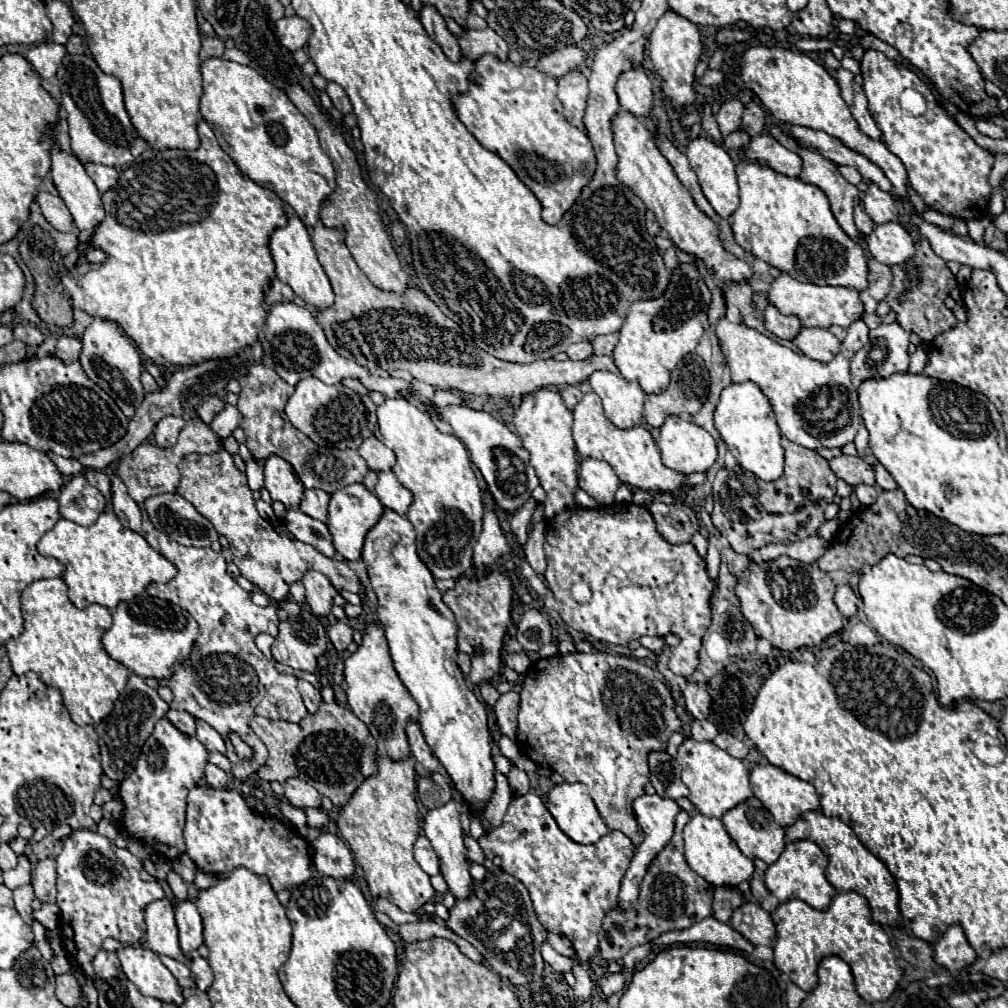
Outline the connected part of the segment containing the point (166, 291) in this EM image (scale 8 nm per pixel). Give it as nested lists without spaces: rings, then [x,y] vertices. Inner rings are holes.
[[[199,120],[197,134],[201,140],[197,150],[159,150],[119,174],[117,186],[101,194],[105,220],[95,228],[87,244],[77,246],[81,258],[75,262],[75,268],[59,280],[75,310],[117,322],[135,346],[157,366],[229,358],[259,338],[267,318],[263,294],[267,282],[275,276],[269,236],[275,228],[287,224],[281,198],[255,184],[235,166],[221,150],[205,120]],[[87,248],[101,250],[107,260],[101,264],[87,262],[83,256]]]

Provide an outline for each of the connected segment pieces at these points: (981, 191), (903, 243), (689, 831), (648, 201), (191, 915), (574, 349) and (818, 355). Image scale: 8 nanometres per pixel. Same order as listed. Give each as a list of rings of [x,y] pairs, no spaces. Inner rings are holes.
[[[867,50],[861,60],[863,90],[869,100],[869,110],[877,122],[887,148],[905,164],[913,190],[925,200],[931,210],[953,216],[957,220],[985,218],[991,198],[989,172],[993,154],[973,142],[973,138],[947,116],[935,100],[929,86],[909,68],[889,60],[883,52]],[[905,88],[913,88],[927,100],[923,116],[911,116],[899,106],[899,96]]]
[[[887,222],[883,226],[875,226],[873,232],[867,236],[867,248],[875,260],[887,266],[905,262],[915,254],[913,240],[899,222]]]
[[[703,814],[691,816],[689,824],[683,832],[685,838],[685,858],[693,872],[697,872],[701,878],[705,878],[713,886],[737,886],[745,880],[751,880],[753,876],[753,860],[743,856],[741,850],[731,842],[731,836],[727,834],[723,822],[719,818],[709,818]]]
[[[619,112],[613,118],[613,140],[615,140],[615,148],[617,148],[617,156],[619,156],[617,178],[643,200],[647,210],[651,210],[655,214],[655,218],[659,220],[659,226],[669,232],[671,242],[681,252],[687,252],[687,254],[703,260],[703,264],[721,282],[741,284],[743,280],[751,280],[753,278],[751,264],[747,264],[745,260],[739,260],[737,256],[733,256],[731,252],[725,250],[725,246],[719,238],[717,220],[699,210],[699,206],[691,198],[689,190],[675,176],[667,158],[663,158],[663,154],[657,150],[655,140],[653,140],[651,132],[647,130],[645,122],[641,118],[633,116],[631,112]]]
[[[193,898],[177,902],[175,912],[177,928],[179,928],[179,944],[183,952],[193,952],[203,944],[203,918],[197,910]]]
[[[579,342],[579,344],[571,344],[565,352],[571,360],[585,360],[593,354],[593,346],[589,342]]]
[[[803,328],[795,338],[793,344],[809,358],[819,362],[829,362],[839,352],[841,342],[829,330],[807,330]]]

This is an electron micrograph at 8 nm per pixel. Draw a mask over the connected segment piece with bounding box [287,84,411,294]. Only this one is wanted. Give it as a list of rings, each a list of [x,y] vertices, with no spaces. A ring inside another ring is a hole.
[[[293,84],[289,88],[289,100],[297,106],[297,110],[311,122],[311,126],[317,130],[319,136],[319,144],[323,148],[323,152],[331,158],[335,174],[337,174],[337,188],[331,196],[331,200],[327,200],[321,208],[321,222],[327,228],[339,228],[345,232],[345,246],[349,248],[351,256],[355,258],[357,266],[365,272],[365,276],[379,288],[385,292],[395,292],[395,294],[405,294],[405,290],[411,286],[411,278],[409,274],[401,268],[401,262],[391,246],[389,234],[385,232],[383,220],[379,216],[379,208],[377,208],[377,200],[375,194],[369,190],[369,186],[363,182],[361,178],[361,168],[355,160],[353,150],[345,144],[343,136],[339,134],[339,130],[329,122],[329,118],[315,106],[313,98],[299,86]]]

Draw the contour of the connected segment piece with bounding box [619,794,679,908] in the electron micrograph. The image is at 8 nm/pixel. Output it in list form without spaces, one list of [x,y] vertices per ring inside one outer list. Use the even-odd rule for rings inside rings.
[[[643,794],[639,796],[635,802],[633,802],[633,810],[635,810],[635,818],[643,830],[643,842],[635,846],[635,854],[631,858],[631,864],[625,872],[625,878],[621,882],[621,892],[619,892],[619,906],[621,908],[627,908],[631,906],[631,902],[635,902],[637,894],[639,894],[639,884],[645,876],[645,870],[647,866],[651,864],[651,860],[663,850],[663,846],[669,842],[669,838],[673,836],[673,826],[675,826],[675,816],[679,812],[679,806],[675,804],[675,800],[669,800],[669,798],[661,798],[657,794],[649,796],[649,794]]]

